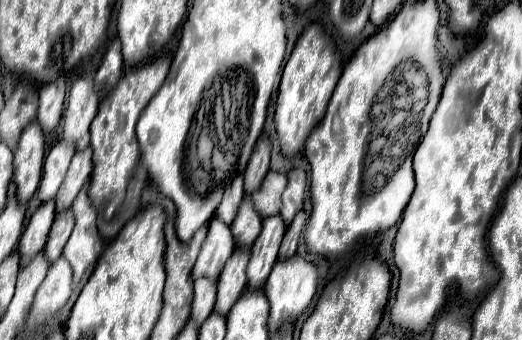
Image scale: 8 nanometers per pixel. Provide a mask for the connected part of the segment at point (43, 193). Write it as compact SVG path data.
M65 139L57 141L49 149L45 163L43 163L43 177L41 177L41 183L39 183L39 189L37 189L37 195L39 195L41 201L49 201L49 199L55 197L57 189L63 183L63 177L67 173L67 167L71 163L73 153L75 153L75 145L67 143Z

